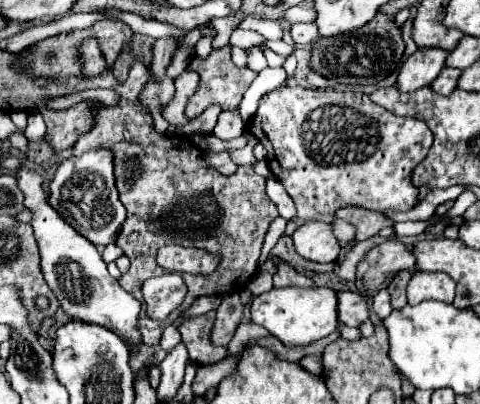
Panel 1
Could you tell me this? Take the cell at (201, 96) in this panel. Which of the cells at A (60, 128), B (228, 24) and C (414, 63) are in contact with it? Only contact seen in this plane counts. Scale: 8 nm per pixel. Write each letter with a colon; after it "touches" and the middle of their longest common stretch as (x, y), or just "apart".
A: apart
B: touches (221, 46)
C: apart

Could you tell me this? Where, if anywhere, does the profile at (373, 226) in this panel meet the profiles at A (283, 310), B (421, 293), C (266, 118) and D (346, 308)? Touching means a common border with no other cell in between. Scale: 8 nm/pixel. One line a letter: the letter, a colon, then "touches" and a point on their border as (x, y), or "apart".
A: apart
B: apart
C: touches (358, 206)
D: apart

